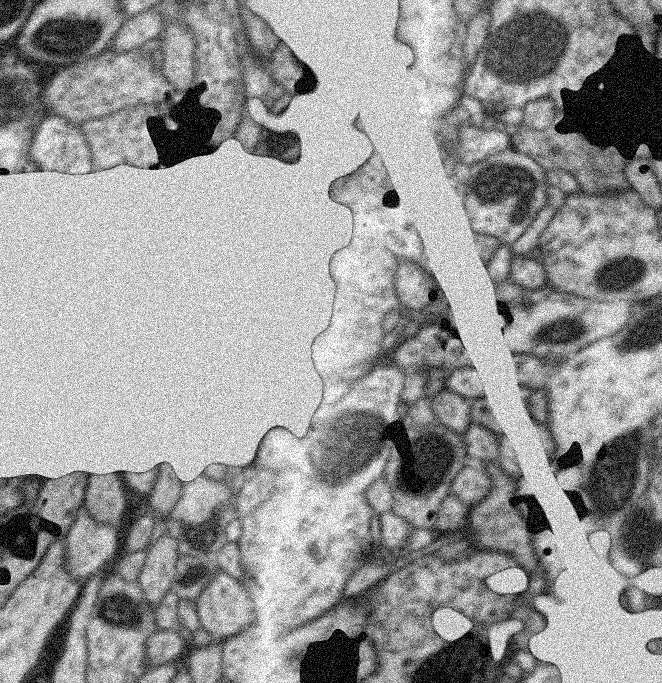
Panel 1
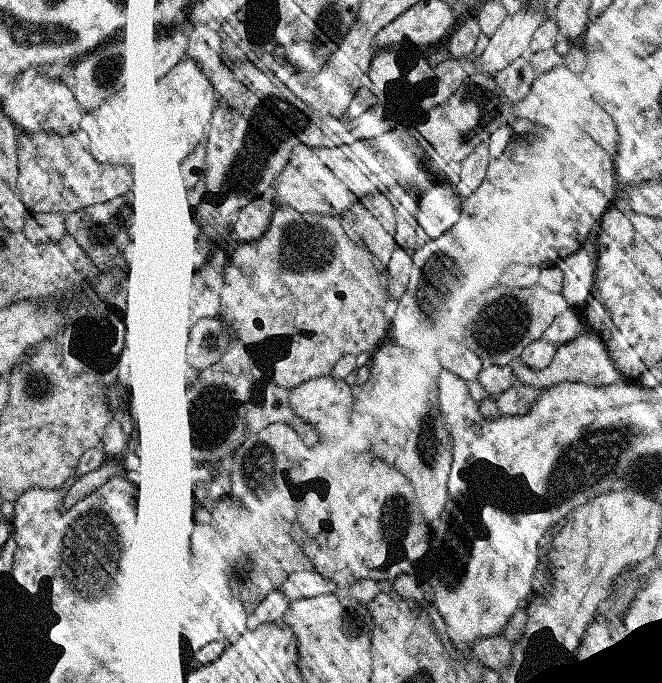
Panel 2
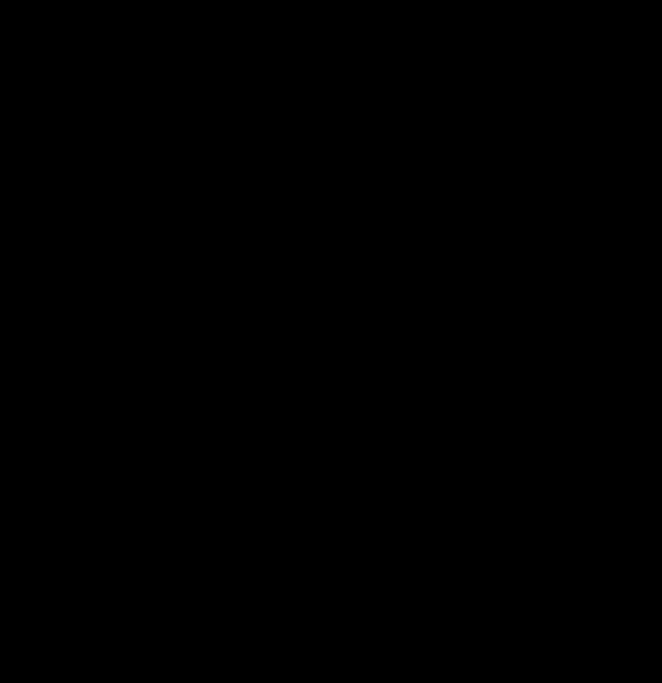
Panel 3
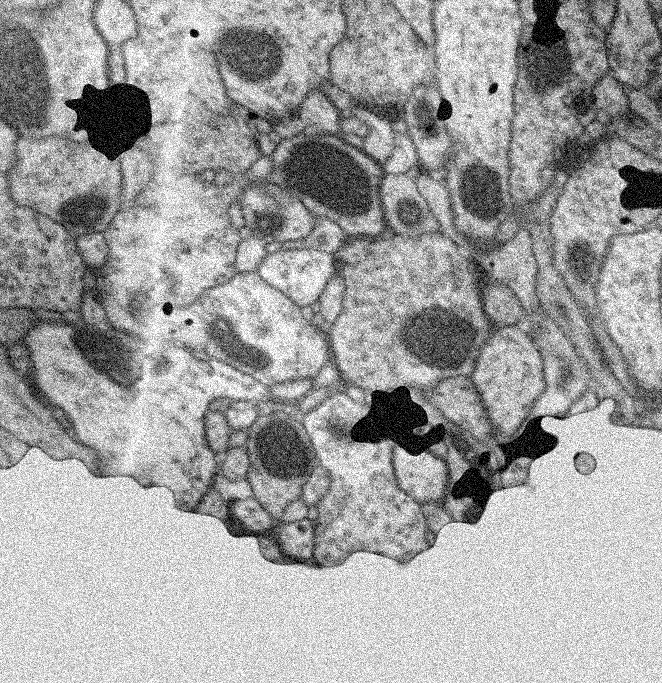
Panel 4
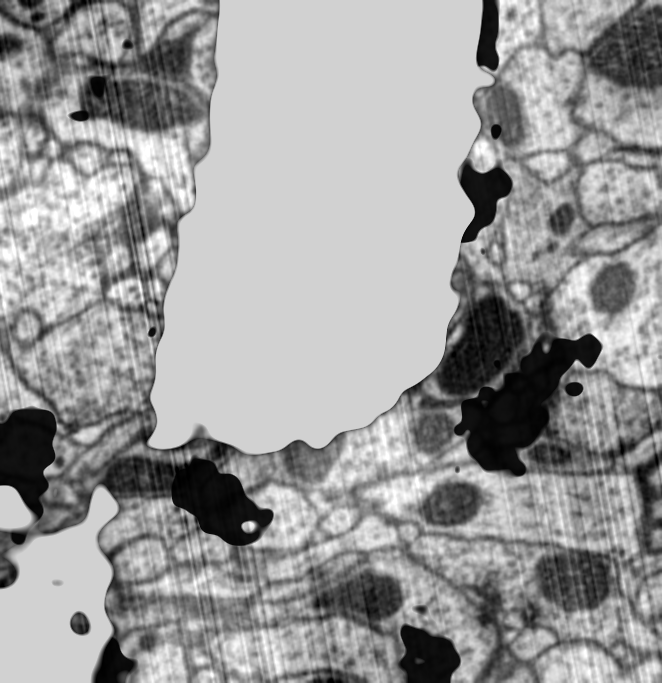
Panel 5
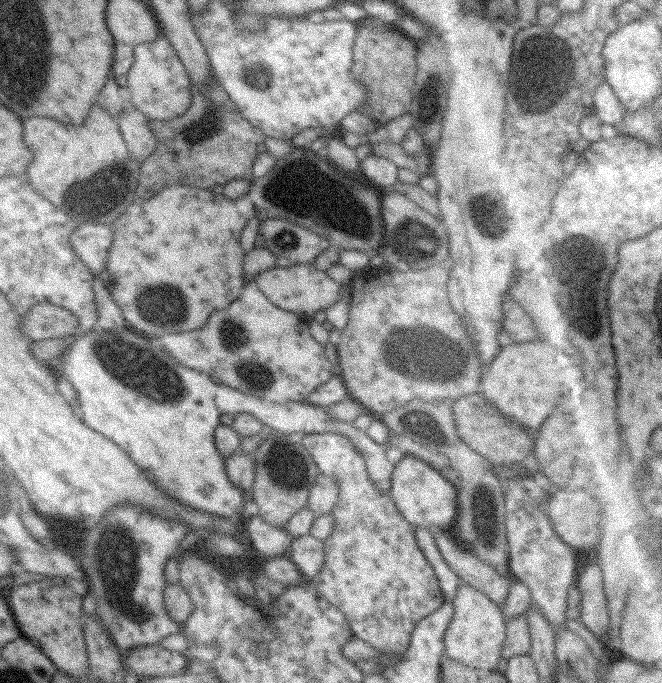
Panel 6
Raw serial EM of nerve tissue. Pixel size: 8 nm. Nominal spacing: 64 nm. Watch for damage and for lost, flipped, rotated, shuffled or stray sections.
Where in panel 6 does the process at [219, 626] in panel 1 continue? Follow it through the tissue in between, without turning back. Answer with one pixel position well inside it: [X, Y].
[477, 638]

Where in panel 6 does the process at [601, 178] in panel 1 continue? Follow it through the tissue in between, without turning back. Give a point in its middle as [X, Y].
[209, 147]

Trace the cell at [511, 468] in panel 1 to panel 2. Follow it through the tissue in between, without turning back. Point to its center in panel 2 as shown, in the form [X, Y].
[519, 398]

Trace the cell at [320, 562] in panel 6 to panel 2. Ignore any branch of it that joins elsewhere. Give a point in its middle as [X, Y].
[577, 271]

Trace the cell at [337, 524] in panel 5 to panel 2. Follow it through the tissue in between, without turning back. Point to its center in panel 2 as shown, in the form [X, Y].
[252, 219]

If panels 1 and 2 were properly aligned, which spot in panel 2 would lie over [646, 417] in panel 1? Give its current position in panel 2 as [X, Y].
[541, 518]

